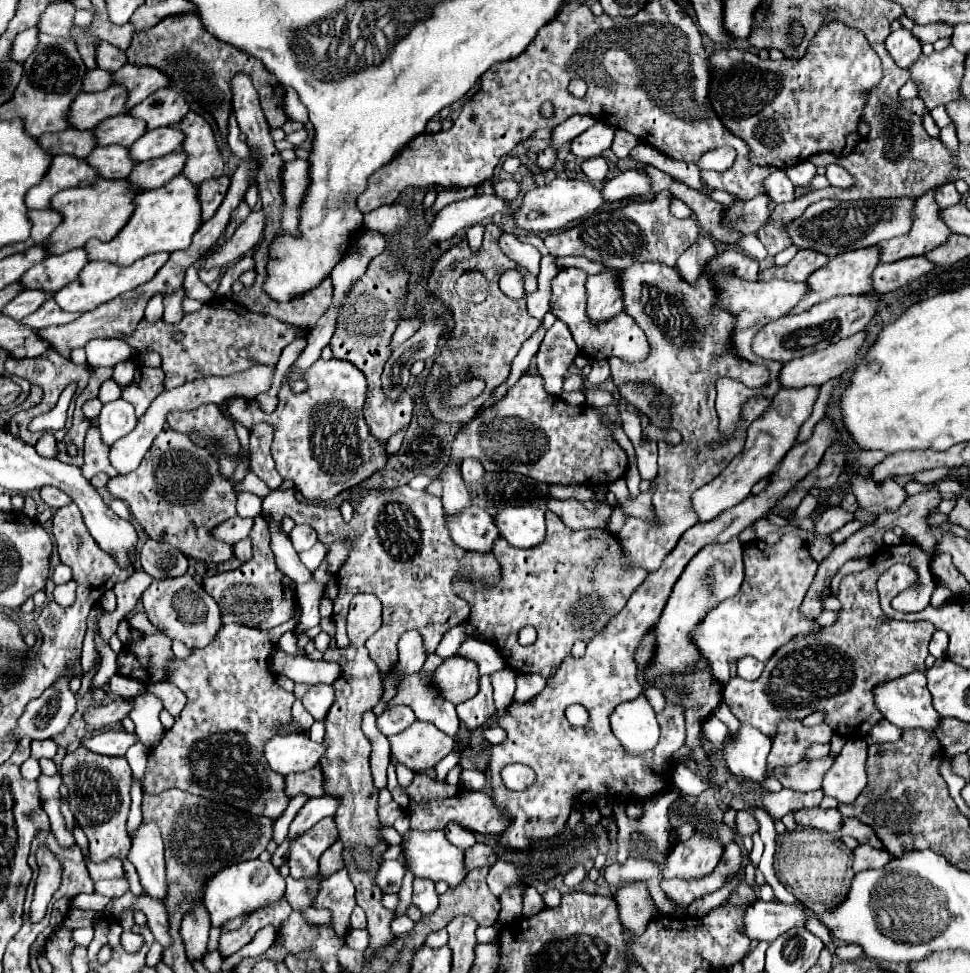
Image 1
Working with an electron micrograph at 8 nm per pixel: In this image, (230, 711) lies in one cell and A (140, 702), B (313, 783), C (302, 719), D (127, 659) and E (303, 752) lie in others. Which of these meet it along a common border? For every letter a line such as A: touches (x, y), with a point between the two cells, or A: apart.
A: touches (159, 741)
B: touches (285, 788)
C: touches (291, 710)
D: touches (169, 668)
E: touches (267, 761)

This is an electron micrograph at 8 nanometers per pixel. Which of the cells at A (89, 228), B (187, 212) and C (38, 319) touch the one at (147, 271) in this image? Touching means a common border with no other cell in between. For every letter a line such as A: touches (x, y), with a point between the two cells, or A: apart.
A: apart
B: touches (129, 263)
C: touches (64, 309)

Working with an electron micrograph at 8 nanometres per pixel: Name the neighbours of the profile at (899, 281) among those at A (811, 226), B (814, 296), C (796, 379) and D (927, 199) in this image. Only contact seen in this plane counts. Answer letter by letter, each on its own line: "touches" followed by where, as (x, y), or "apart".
A: apart
B: touches (872, 278)
C: apart
D: touches (902, 258)

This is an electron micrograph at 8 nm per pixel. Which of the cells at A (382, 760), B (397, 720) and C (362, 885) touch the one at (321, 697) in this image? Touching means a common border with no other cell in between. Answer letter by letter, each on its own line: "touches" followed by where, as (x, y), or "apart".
A: apart
B: apart
C: touches (332, 702)

